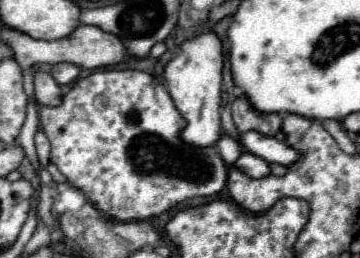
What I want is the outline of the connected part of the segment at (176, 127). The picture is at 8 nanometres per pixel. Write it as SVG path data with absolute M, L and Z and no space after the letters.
M133 69L95 71L89 77L75 81L59 105L43 107L41 111L41 127L51 141L51 161L99 211L117 221L141 221L161 215L187 199L215 195L227 183L227 165L213 145L197 149L181 139L181 131L187 123L173 105L165 87L149 73Z

